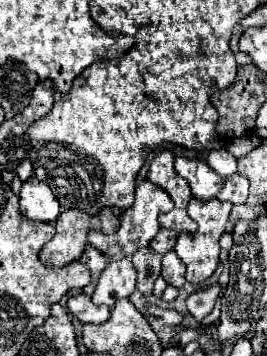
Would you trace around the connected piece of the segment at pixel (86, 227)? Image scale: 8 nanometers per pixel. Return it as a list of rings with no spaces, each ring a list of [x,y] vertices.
[[[66,209],[54,223],[56,235],[42,247],[40,261],[46,267],[64,267],[78,261],[86,251],[90,231],[114,233],[118,225],[120,219],[112,213],[112,209],[104,209],[96,217],[90,217],[78,209]]]

